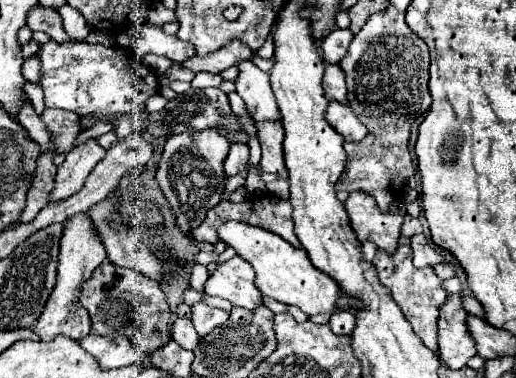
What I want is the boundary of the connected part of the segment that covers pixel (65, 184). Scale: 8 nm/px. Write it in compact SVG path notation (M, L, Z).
M88 140L86 144L70 150L66 160L58 166L58 174L54 180L54 190L50 194L50 202L62 202L76 194L82 186L90 170L104 158L106 150L96 144L96 140Z

